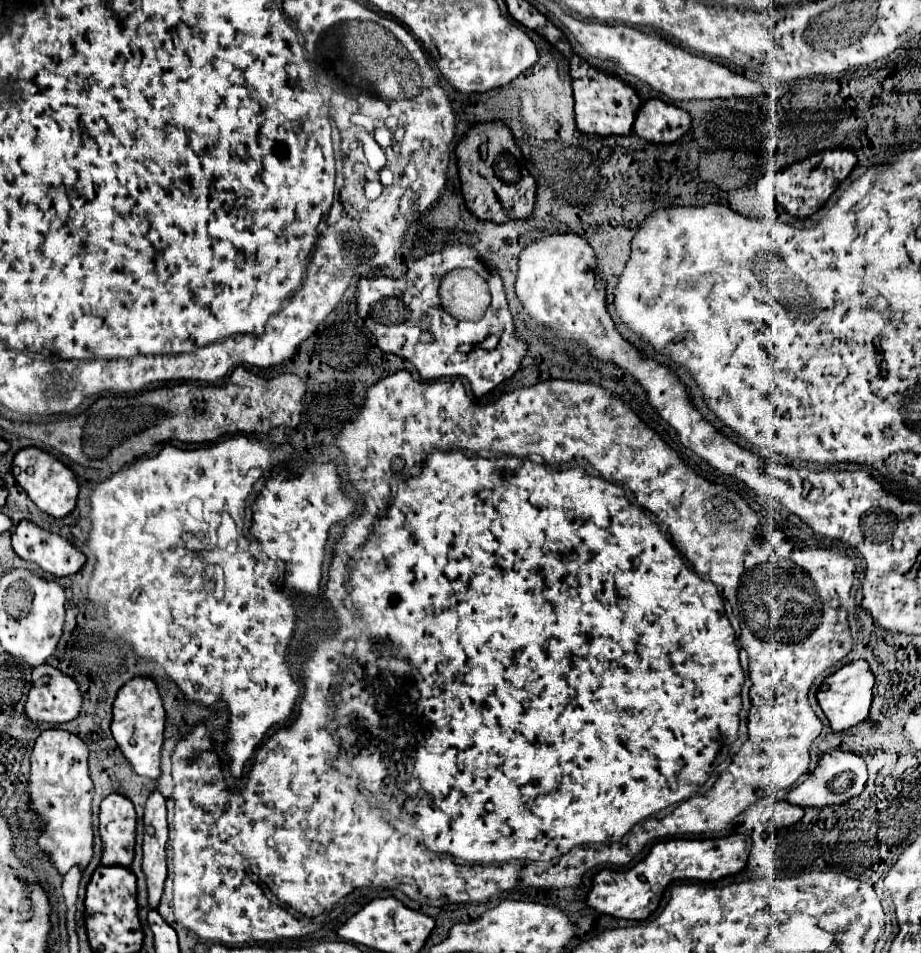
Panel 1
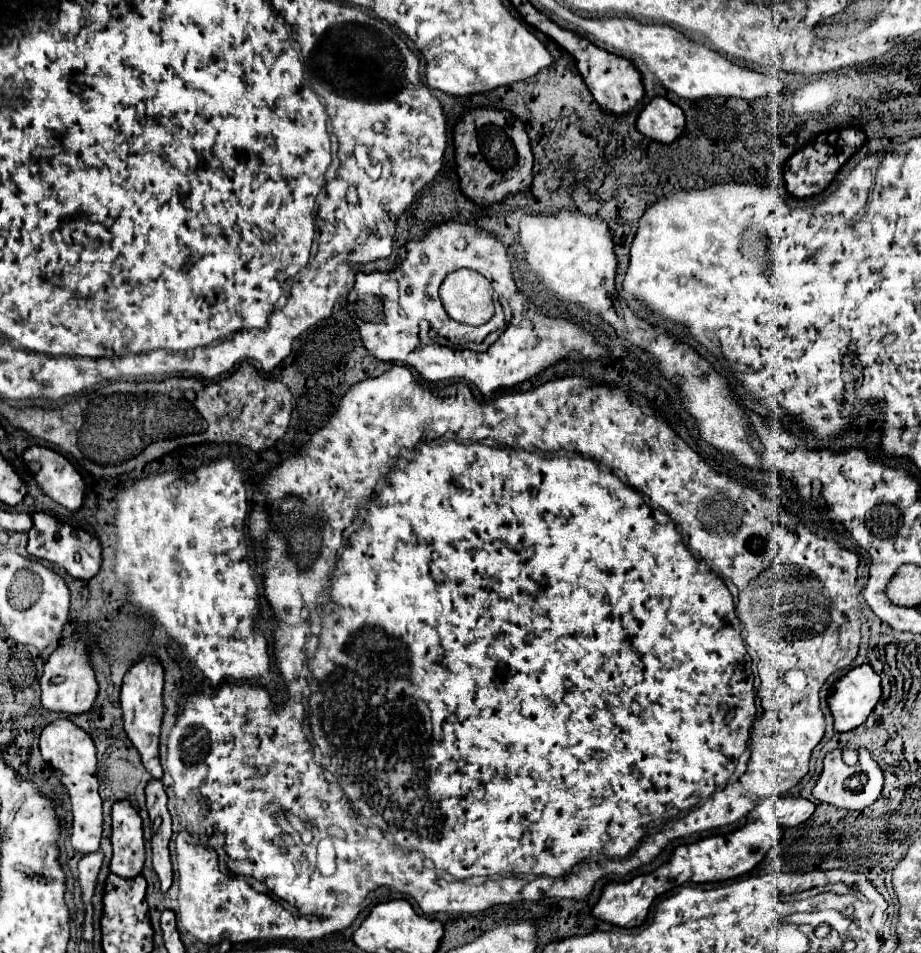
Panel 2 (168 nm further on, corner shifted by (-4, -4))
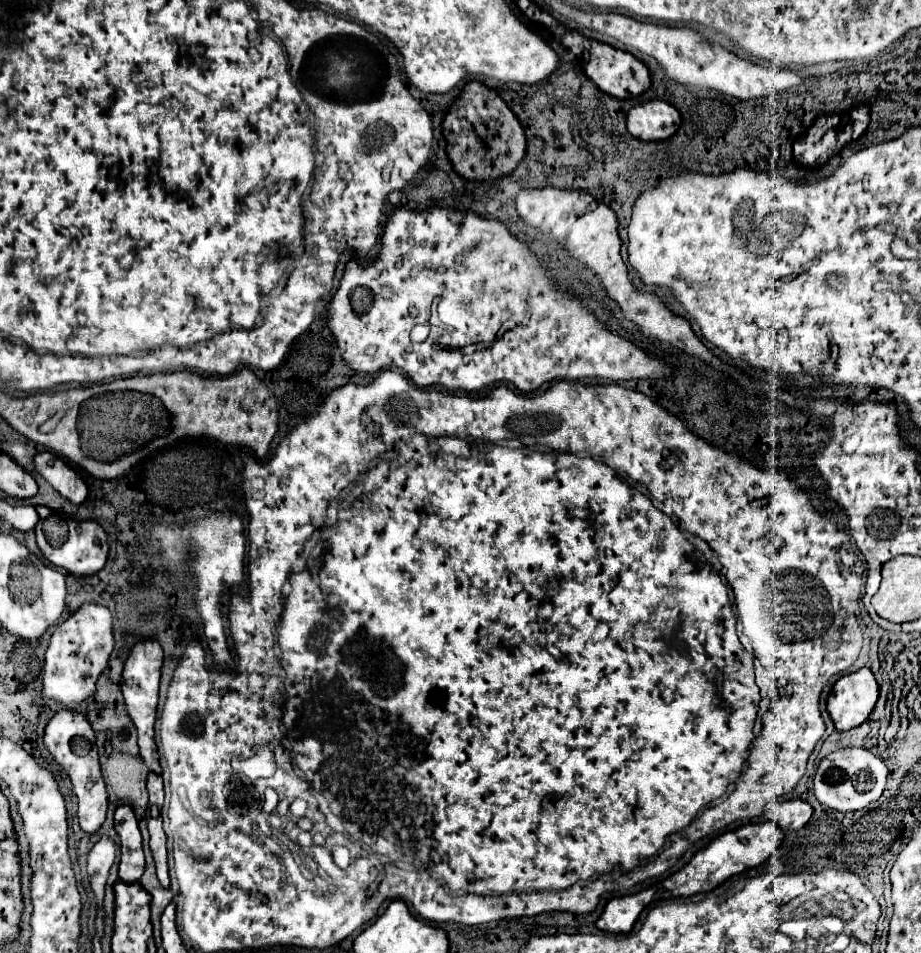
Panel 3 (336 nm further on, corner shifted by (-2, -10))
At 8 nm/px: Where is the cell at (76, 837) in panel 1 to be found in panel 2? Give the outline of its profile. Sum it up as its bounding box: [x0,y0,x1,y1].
[39,720,103,854]

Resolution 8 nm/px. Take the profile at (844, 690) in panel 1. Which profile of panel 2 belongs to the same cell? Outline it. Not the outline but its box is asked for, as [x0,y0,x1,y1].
[829,664,881,732]

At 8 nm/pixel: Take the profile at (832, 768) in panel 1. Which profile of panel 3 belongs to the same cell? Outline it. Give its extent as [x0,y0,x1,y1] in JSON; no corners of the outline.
[813,746,889,812]

